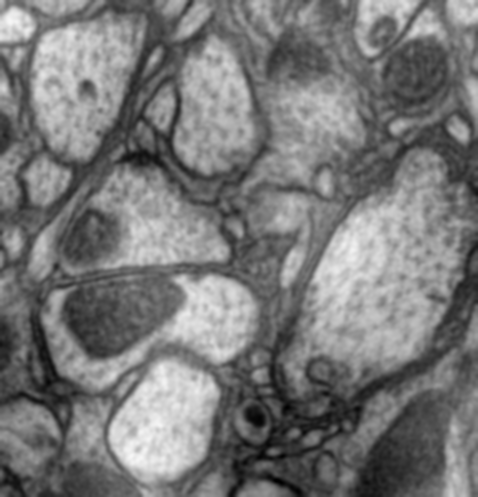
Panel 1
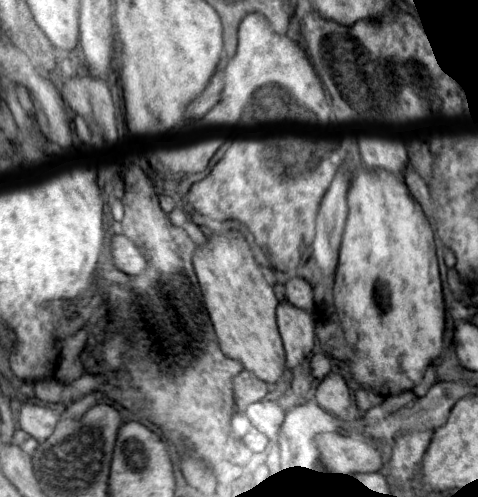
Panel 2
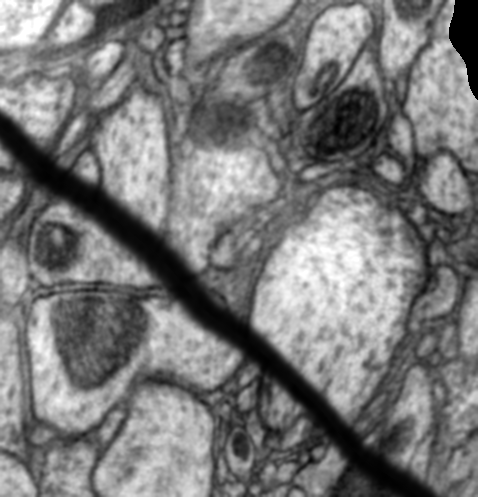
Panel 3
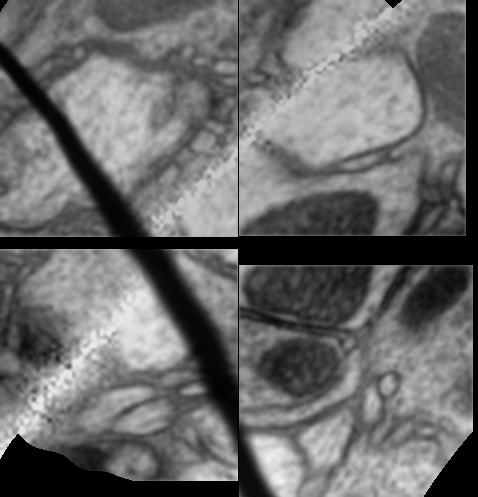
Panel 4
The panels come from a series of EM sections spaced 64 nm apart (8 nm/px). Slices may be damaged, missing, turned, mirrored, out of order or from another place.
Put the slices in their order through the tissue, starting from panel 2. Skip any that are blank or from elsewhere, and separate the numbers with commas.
2, 4, 1, 3

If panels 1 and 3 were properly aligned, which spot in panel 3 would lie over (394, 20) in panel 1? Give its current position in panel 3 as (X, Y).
(338, 63)

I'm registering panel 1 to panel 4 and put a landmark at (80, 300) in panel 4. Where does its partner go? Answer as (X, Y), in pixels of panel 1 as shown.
(304, 102)

